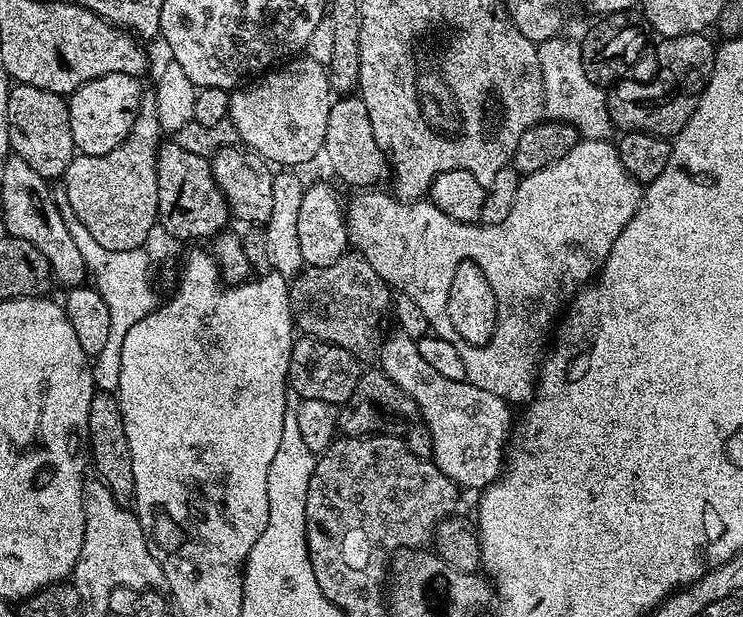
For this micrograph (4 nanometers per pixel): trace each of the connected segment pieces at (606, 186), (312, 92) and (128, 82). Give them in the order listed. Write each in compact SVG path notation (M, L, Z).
M581 139L580 143L574 146L574 150L570 150L570 154L566 154L566 158L558 158L558 162L554 162L554 166L546 166L546 170L538 170L521 179L518 194L514 198L514 207L510 210L510 214L506 214L506 222L497 224L454 222L454 218L446 218L446 214L442 214L442 210L438 210L438 206L434 206L431 202L405 202L397 200L387 191L385 191L386 193L376 191L378 190L361 191L359 193L361 196L347 201L346 219L349 245L364 256L366 262L370 262L370 266L374 266L374 270L378 270L378 274L387 282L389 289L418 302L422 314L426 314L429 329L435 335L446 338L446 342L450 342L450 346L454 346L454 350L458 350L458 354L466 366L467 380L470 383L482 390L490 390L490 394L498 394L498 398L507 400L512 406L527 405L536 395L538 369L542 363L542 349L545 347L544 331L548 327L551 329L561 319L562 313L571 304L577 292L600 271L618 234L622 234L622 230L626 230L626 222L630 222L630 218L634 218L642 199L642 185L639 180L629 174L626 166L622 166L622 158L618 154L616 144L612 140L585 139Z
M298 56L285 61L280 67L273 67L259 80L251 89L241 87L231 91L229 120L246 148L270 164L299 168L323 151L328 112L334 101L327 69L307 56Z
M106 74L86 82L77 92L67 97L70 114L70 134L76 143L76 152L97 156L114 150L130 134L134 118L140 109L141 81L130 74Z

